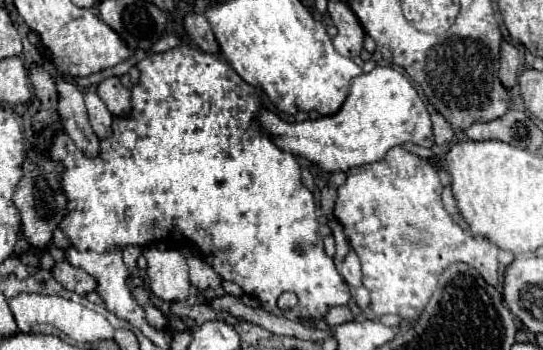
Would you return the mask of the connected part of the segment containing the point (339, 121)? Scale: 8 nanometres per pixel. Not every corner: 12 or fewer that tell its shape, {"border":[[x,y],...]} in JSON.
{"border":[[404,73],[352,79],[334,115],[258,121],[280,149],[328,173],[376,163],[408,141],[434,147]]}

